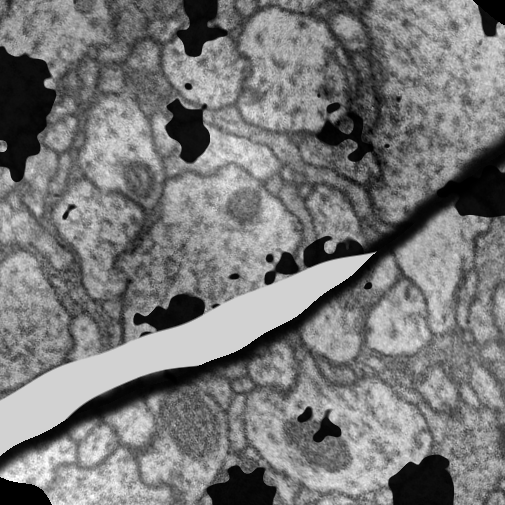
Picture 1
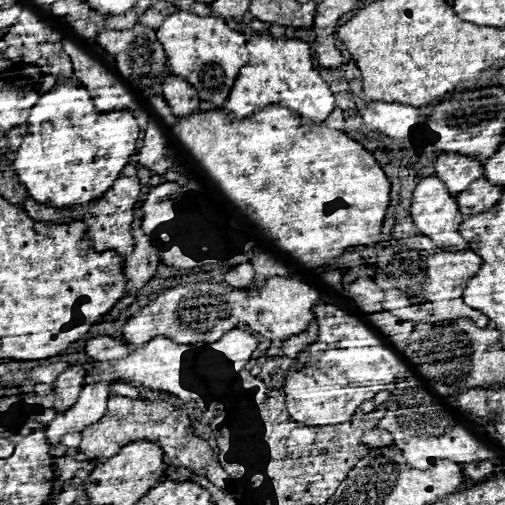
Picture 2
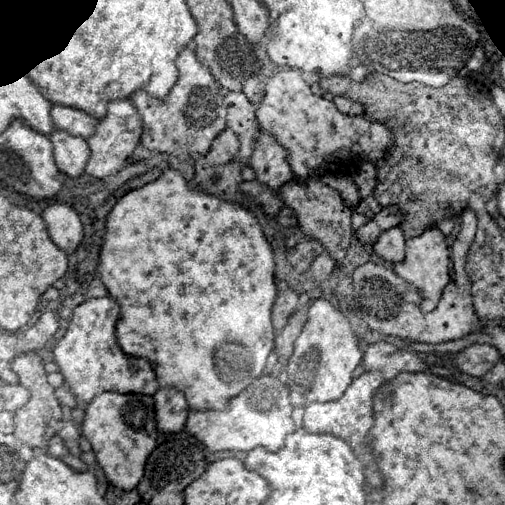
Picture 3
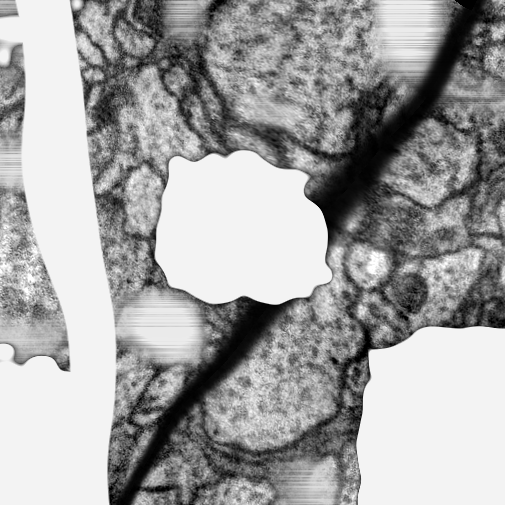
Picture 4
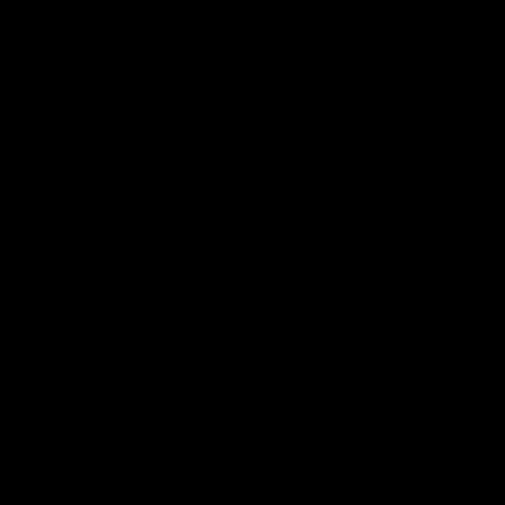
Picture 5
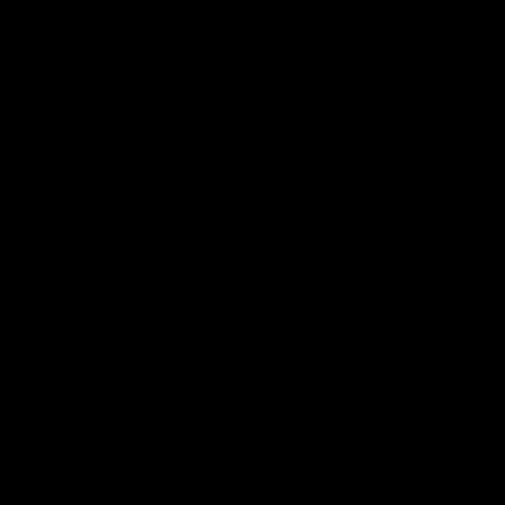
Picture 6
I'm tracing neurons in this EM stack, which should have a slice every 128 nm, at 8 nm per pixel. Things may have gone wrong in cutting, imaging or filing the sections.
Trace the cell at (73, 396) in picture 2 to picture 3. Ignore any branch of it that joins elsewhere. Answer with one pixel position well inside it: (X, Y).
(476, 358)

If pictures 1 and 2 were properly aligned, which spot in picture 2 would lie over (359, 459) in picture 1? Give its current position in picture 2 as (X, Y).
(346, 377)

